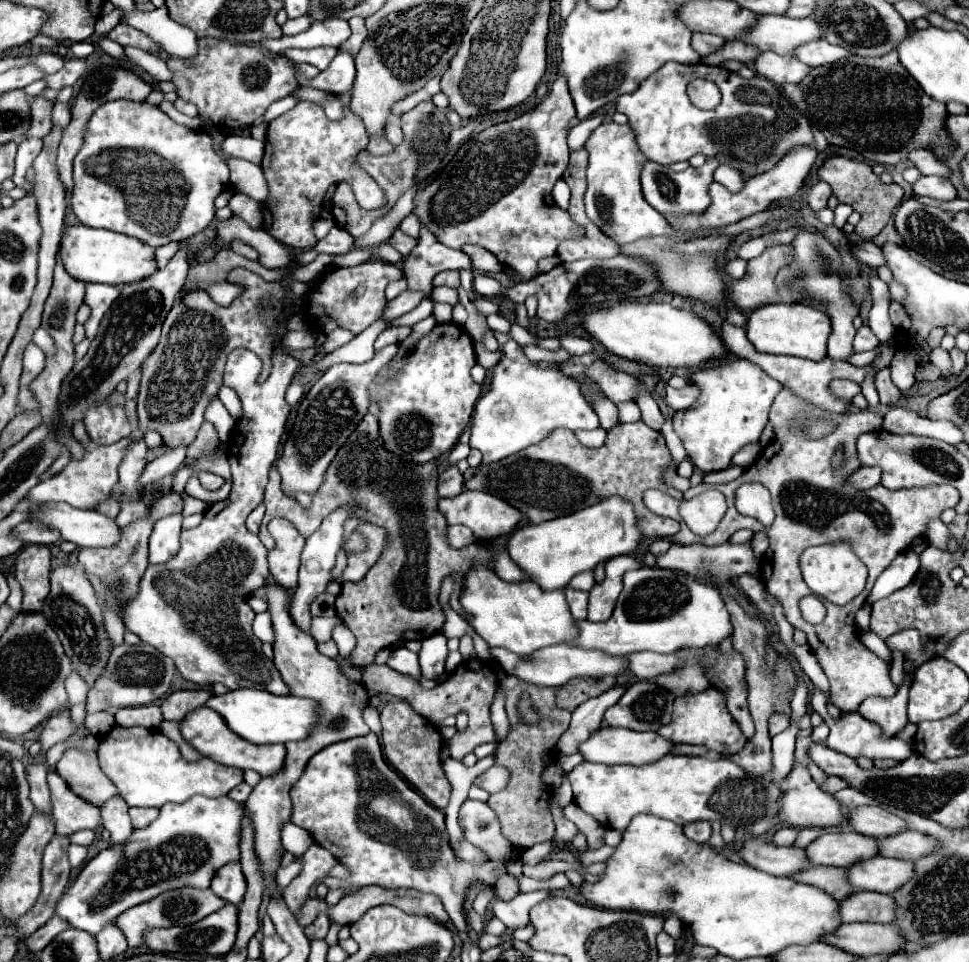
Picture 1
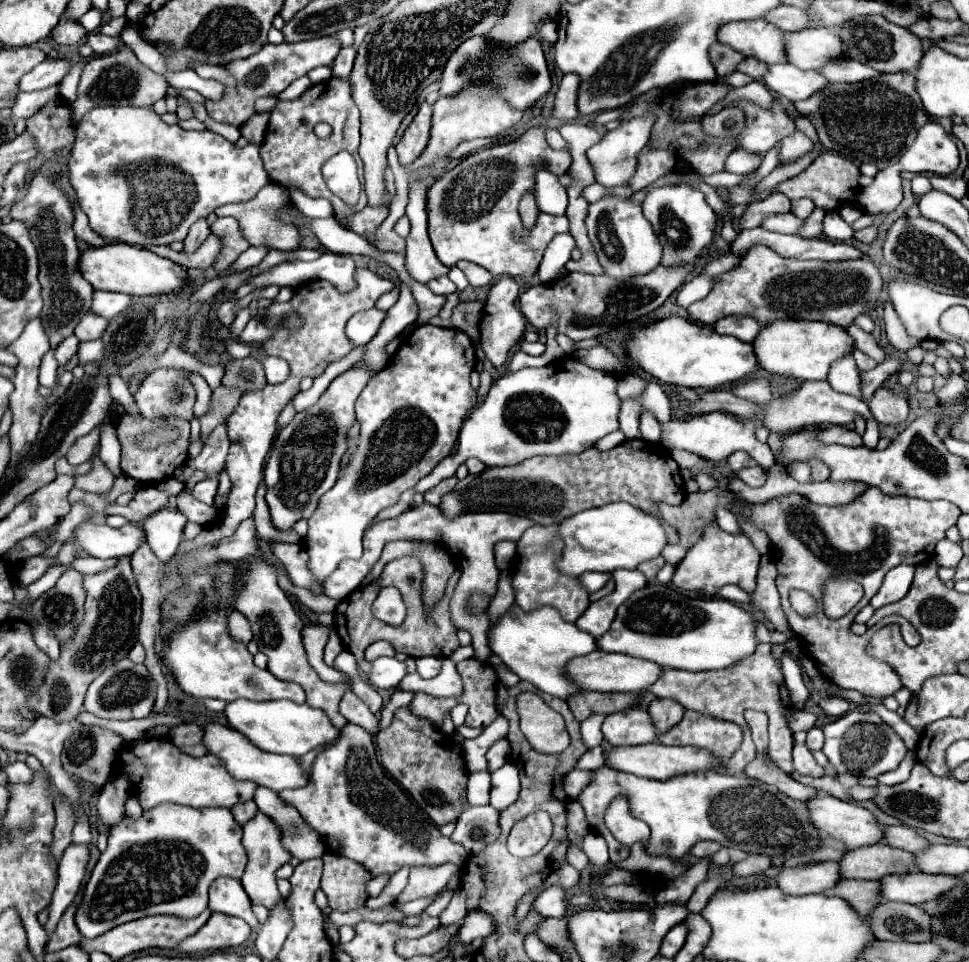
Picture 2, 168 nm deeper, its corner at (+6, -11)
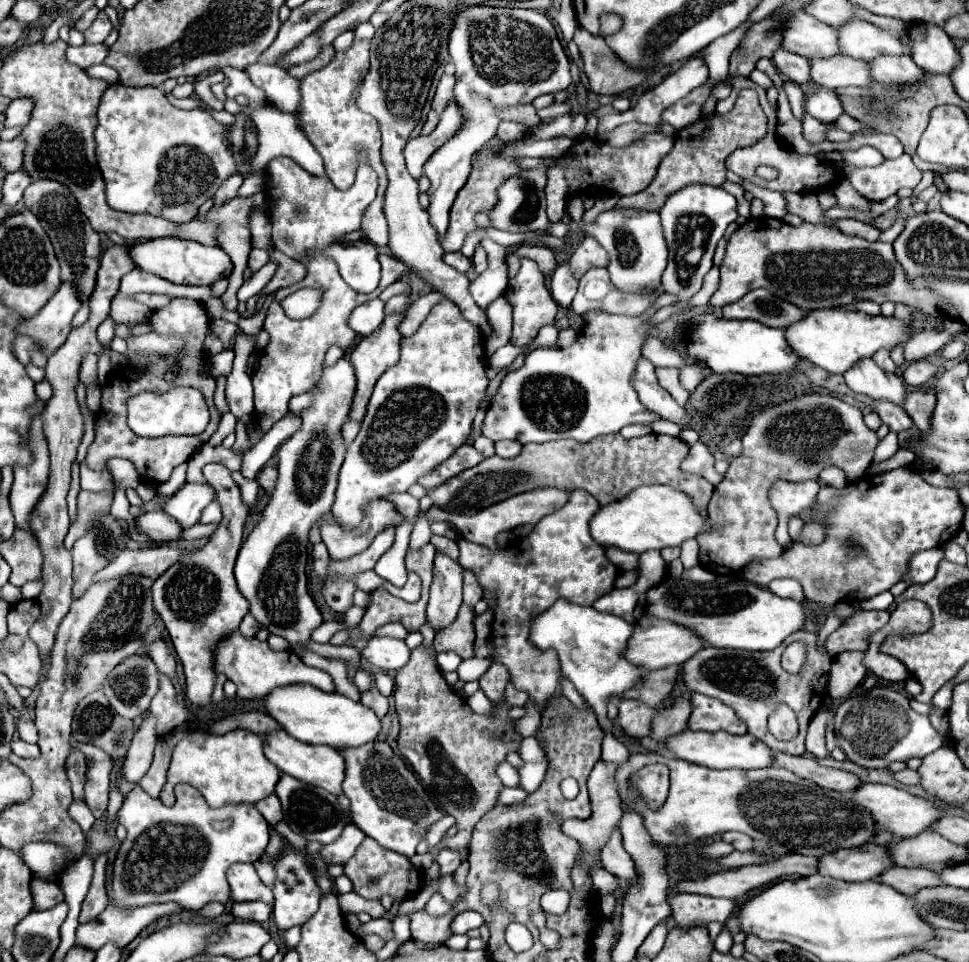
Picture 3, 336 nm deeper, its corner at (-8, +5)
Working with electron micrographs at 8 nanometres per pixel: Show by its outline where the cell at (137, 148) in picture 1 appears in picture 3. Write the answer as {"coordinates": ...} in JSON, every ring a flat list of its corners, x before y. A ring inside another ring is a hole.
{"coordinates":[[113,84,101,96,97,118,99,118,95,130,97,166,105,180,107,204,113,210,121,210,127,214,147,212,183,224,183,222,191,222,197,216,199,206,205,204,209,198,213,198,217,188,229,176,233,174,241,174,243,178,249,178,251,174,263,176,263,172,253,172,251,154,247,152,247,146,241,148,241,158,239,160,235,158,227,142,229,126,217,122,205,110,181,110,171,106,161,88,129,88,123,84],[161,184,177,184,177,186,167,188,167,192,163,194]]}

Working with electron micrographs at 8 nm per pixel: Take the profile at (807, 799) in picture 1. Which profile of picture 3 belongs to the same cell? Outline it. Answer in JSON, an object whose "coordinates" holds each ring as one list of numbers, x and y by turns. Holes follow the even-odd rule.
{"coordinates":[[861,784,859,788,855,788,851,800,855,800,855,804,859,804,861,808,867,808,867,812,871,812,871,818,875,820,875,824,879,828,891,832,897,838,915,836,915,834,927,830,931,822,941,818,941,812,933,806,931,800,911,796,909,792,899,790,895,786,887,786,887,784]]}

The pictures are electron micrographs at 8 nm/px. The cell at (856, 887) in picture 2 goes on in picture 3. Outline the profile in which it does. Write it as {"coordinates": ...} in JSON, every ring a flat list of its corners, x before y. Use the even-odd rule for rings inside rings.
{"coordinates":[[899,866,887,868,887,872,883,872,883,876,879,876,879,882,895,888,897,892,903,892,905,896,913,896,921,888,941,884,937,874,931,872,931,870,925,870,925,868,899,868]]}

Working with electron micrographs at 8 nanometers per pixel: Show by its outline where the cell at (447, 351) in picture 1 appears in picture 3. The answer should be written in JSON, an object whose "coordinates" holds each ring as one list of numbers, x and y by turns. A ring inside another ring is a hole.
{"coordinates":[[451,300,439,302,429,312,419,330,413,336,403,338,401,358,377,380,375,392,367,406,367,414,363,418,363,426,347,448,345,462,339,472,339,484,331,514,345,532,351,532,351,528,357,528,361,524,367,502,387,498,389,494,397,492,407,492,413,484,417,484,421,476,429,474,437,464,445,462,459,446,467,442,479,400,489,384,489,378,485,374,485,360,487,356,483,334,463,318]]}

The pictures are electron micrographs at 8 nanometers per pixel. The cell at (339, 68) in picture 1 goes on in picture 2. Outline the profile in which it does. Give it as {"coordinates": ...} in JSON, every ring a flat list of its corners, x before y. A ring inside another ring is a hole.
{"coordinates":[[347,46,347,48,343,48,339,52,339,56,333,62,333,76,347,78,351,74,353,60,355,60,355,52,357,52,357,48,353,48,353,46]]}

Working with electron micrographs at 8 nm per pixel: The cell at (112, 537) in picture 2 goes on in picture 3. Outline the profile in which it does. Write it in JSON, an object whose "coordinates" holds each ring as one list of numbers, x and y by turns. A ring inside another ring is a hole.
{"coordinates":[[161,510,155,512,145,512,139,518,135,518,133,526,139,534,149,536,155,542,167,542,167,540,177,540,181,534,181,526,175,522,173,516,167,516]]}

